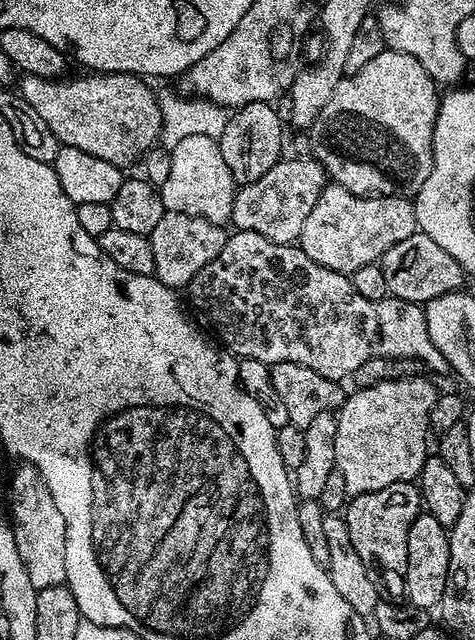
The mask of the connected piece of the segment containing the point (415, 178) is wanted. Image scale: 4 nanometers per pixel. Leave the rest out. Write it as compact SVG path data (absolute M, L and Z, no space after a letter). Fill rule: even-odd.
M386 50L367 66L362 66L358 74L345 76L338 82L330 102L322 106L322 114L318 114L311 126L311 155L323 166L331 183L340 184L351 192L384 194L391 189L388 188L391 184L419 186L430 178L432 139L441 99L441 89L418 58L405 52Z

